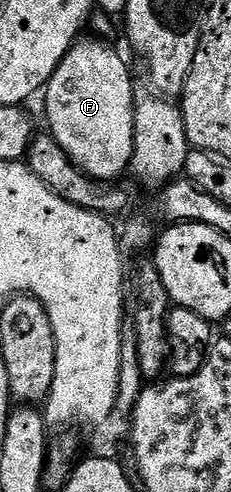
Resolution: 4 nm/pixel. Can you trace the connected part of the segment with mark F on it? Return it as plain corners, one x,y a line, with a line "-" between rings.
86,38
76,41
71,51
61,60
57,72
53,72
53,76
47,81
46,129
55,137
57,144
65,148
75,167
98,182
114,183
123,173
131,170
131,158
135,155
133,128
137,87
131,83
131,70
127,67
126,60
113,47
106,46
103,40

